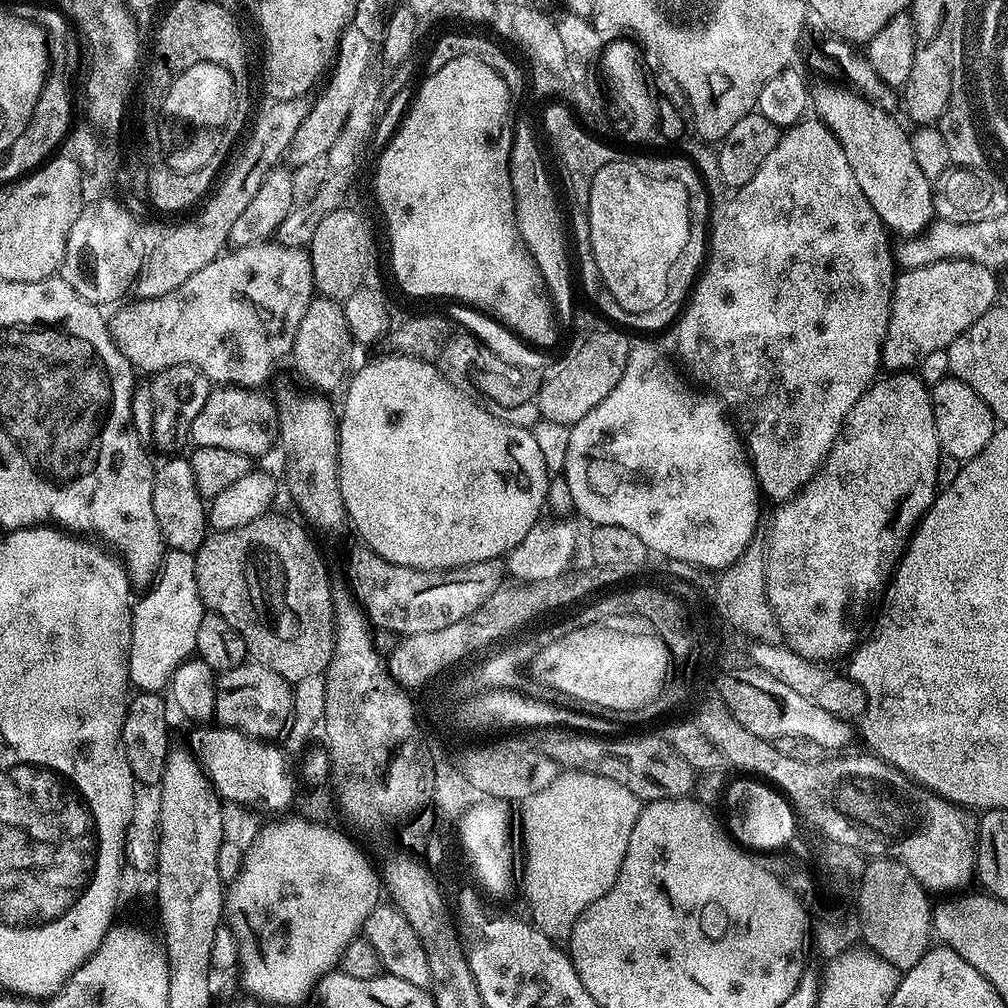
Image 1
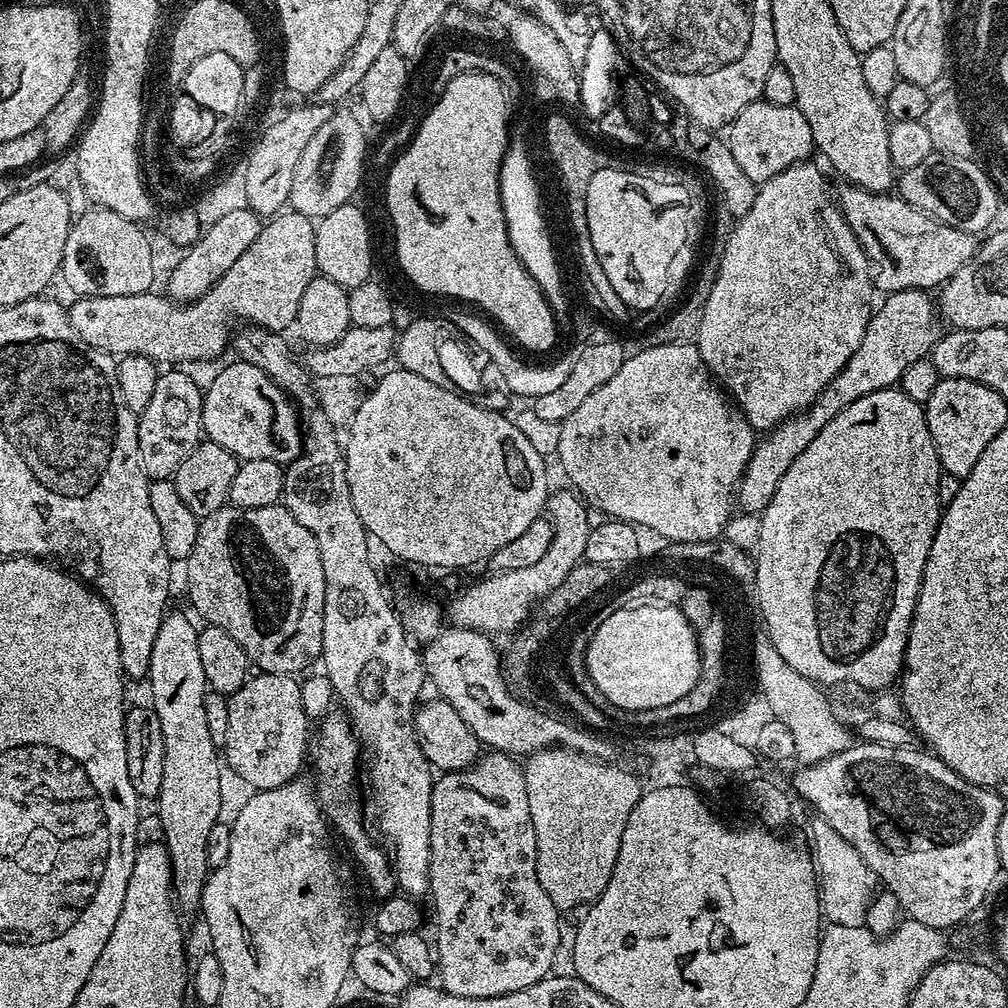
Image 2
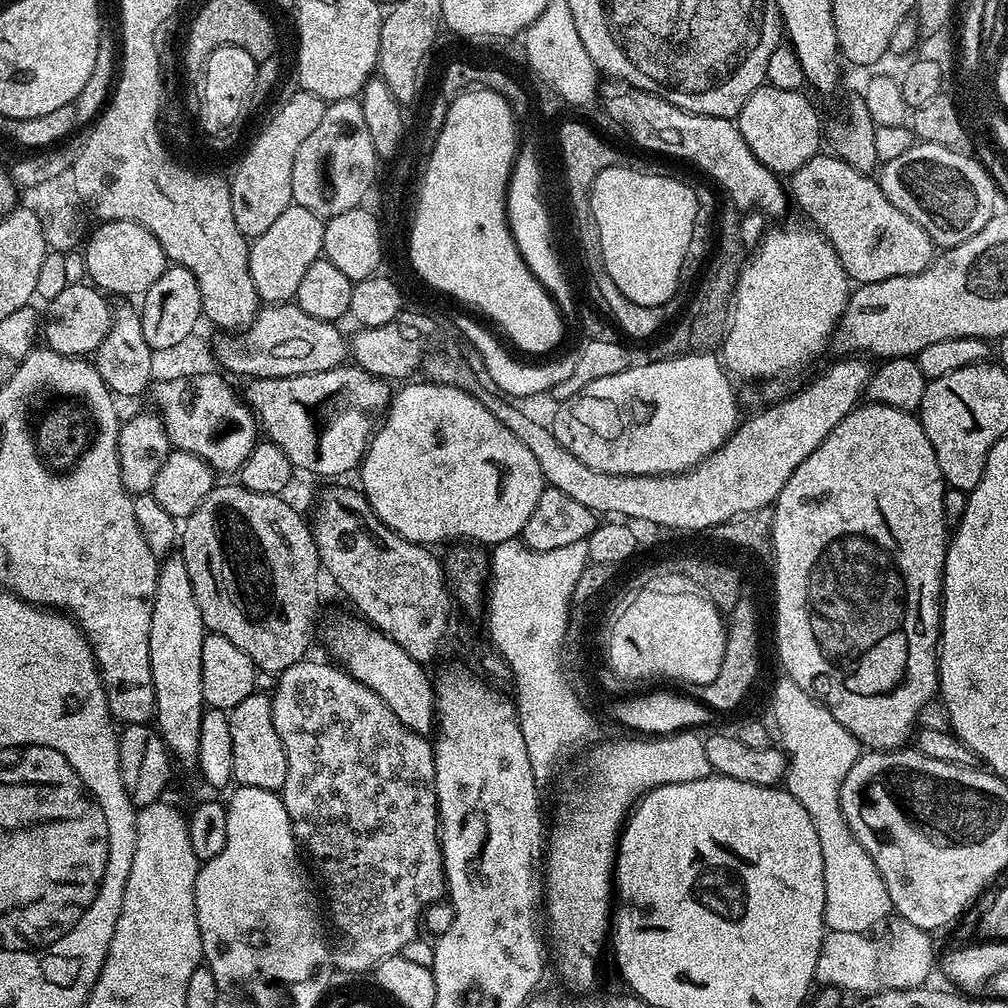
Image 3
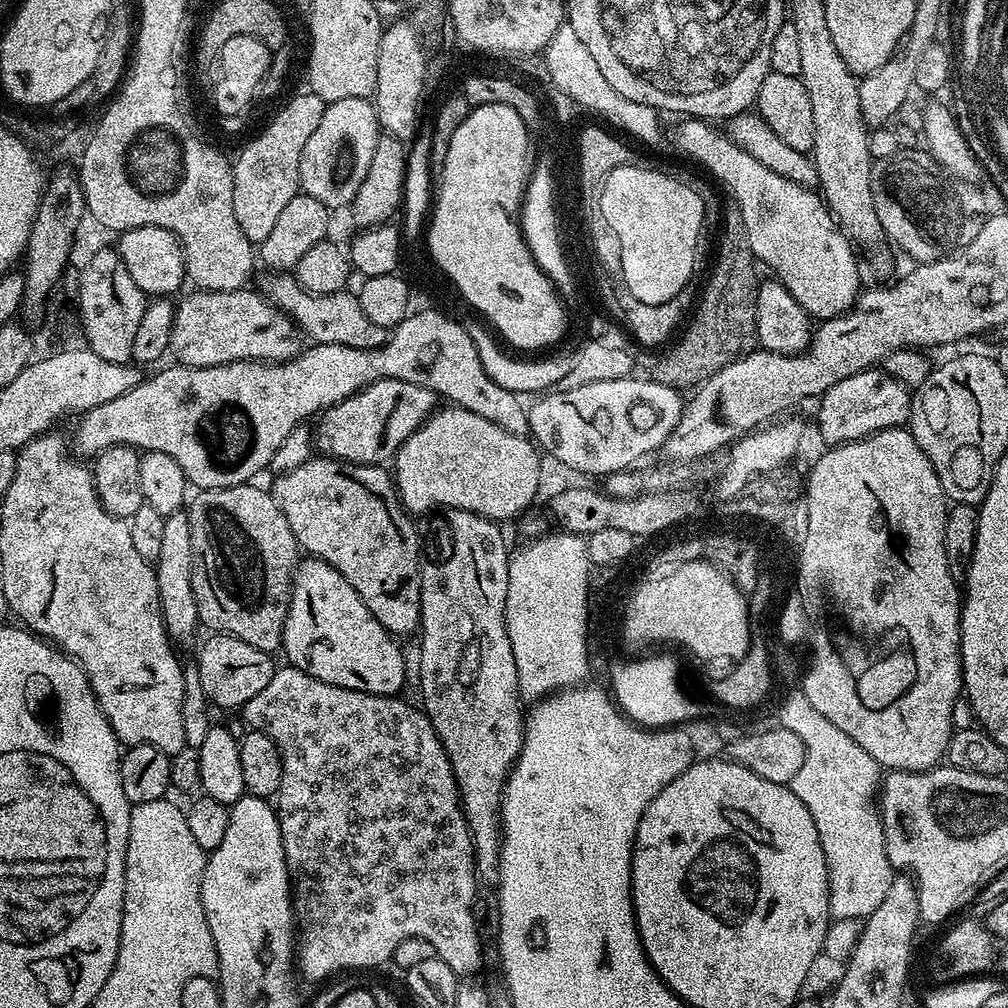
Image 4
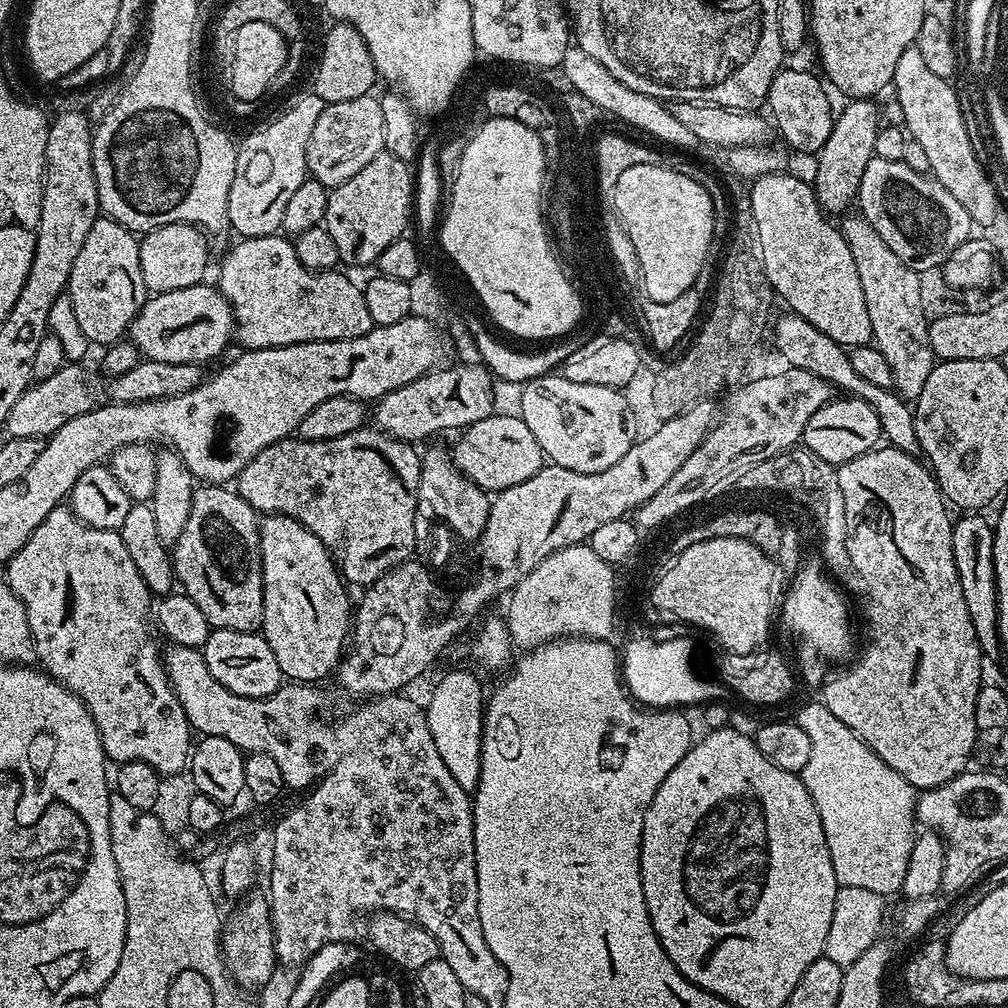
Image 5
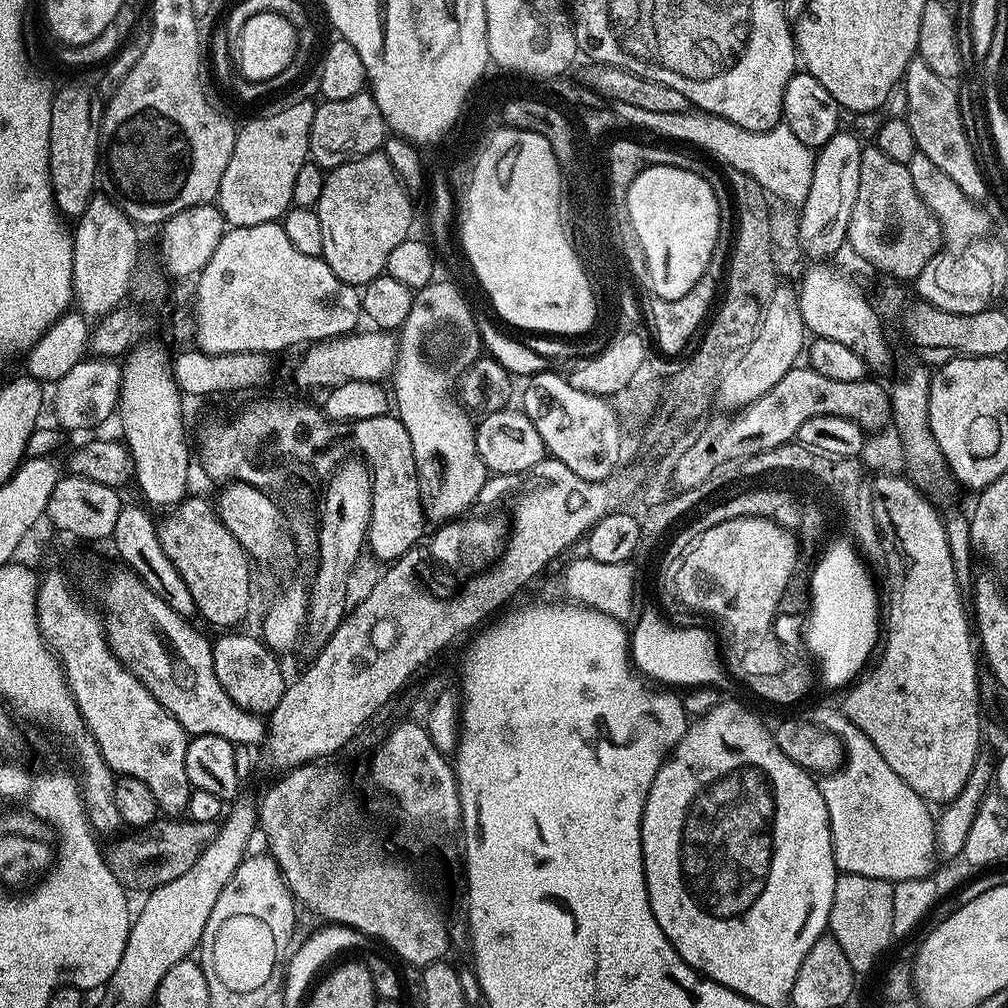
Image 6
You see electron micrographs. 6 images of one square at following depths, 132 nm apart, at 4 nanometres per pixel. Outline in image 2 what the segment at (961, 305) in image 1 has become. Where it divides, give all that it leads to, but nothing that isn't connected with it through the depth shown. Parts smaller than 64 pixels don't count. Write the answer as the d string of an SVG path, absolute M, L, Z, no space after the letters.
M923 288L887 293L883 297L884 305L881 308L879 305L868 319L866 334L844 369L825 386L807 410L783 420L765 435L768 436L765 440L761 439L757 443L738 485L738 504L743 511L757 514L763 512L770 498L774 498L774 490L778 490L782 474L790 470L790 462L794 462L794 458L798 458L798 454L802 454L802 450L814 442L830 418L850 406L850 402L866 398L866 394L874 394L874 390L899 385L908 367L931 353L942 335L942 317L937 301L928 296L931 295Z

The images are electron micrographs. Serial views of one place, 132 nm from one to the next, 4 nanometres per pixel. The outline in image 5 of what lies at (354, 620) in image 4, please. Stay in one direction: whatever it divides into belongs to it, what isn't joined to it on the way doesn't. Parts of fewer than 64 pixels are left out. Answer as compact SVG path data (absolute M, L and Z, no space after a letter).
M268 514L260 520L260 561L262 562L262 578L264 579L264 623L262 625L262 635L270 646L270 650L274 650L274 658L278 658L278 666L281 673L292 682L320 682L316 680L322 679L323 676L331 677L342 659L342 653L345 651L346 641L349 639L354 619L354 604L353 601L348 601L347 590L349 591L349 589L338 571L333 553L309 528L302 526L294 518Z

